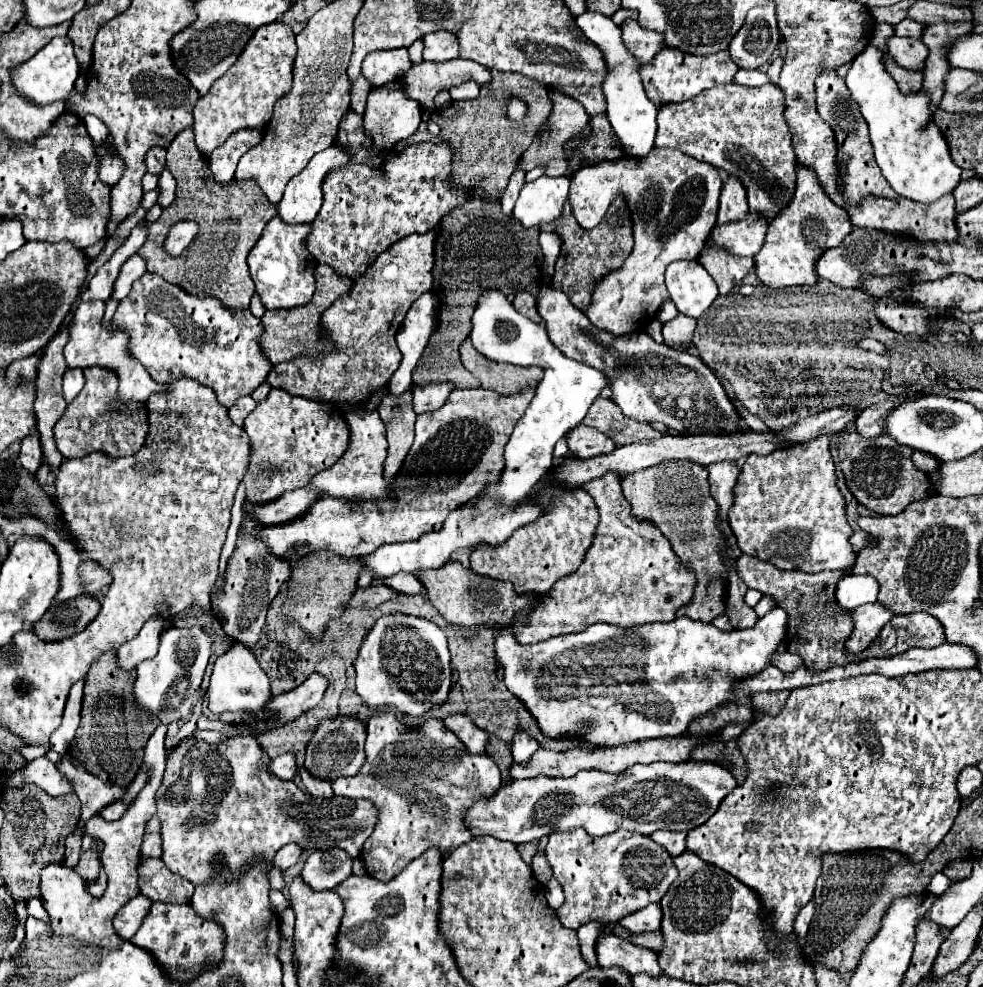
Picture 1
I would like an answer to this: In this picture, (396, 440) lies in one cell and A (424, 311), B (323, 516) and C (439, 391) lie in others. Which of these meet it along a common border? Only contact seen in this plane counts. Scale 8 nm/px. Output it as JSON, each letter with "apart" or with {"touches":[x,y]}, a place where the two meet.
{"A":{"touches":[398,394]},"B":{"touches":[407,453]},"C":{"touches":[412,403]}}

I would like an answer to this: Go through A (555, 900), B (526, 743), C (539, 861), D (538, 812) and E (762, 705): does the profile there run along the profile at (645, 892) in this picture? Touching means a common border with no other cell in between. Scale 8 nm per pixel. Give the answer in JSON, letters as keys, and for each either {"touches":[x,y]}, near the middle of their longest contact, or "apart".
{"A":{"touches":[562,891]},"B":"apart","C":{"touches":[546,857]},"D":{"touches":[599,836]},"E":"apart"}

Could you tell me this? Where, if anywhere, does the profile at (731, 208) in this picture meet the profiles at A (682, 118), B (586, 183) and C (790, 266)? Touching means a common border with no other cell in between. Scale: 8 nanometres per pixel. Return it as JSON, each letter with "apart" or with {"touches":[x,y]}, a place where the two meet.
{"A":{"touches":[744,189]},"B":{"touches":[719,203]},"C":"apart"}

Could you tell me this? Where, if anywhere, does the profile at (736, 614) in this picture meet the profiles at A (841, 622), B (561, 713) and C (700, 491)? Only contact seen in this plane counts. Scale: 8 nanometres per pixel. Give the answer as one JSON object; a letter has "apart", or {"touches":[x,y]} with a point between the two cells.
{"A":{"touches":[740,578]},"B":{"touches":[744,628]},"C":{"touches":[727,590]}}

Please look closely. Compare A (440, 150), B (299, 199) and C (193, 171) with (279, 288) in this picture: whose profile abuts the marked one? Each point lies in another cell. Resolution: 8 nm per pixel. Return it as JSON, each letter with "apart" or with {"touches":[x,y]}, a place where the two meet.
{"A":{"touches":[308,249]},"B":{"touches":[289,223]},"C":{"touches":[250,251]}}

